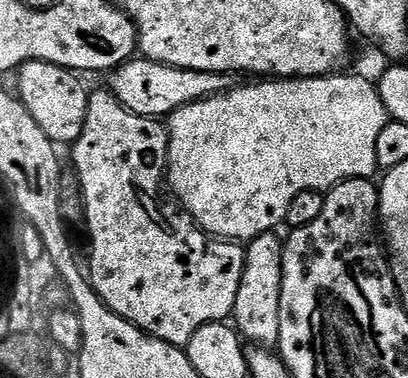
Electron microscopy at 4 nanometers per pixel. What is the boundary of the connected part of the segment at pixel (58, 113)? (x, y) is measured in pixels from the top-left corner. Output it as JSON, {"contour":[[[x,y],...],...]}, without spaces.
{"contour":[[[42,61],[25,63],[19,68],[19,75],[20,100],[24,102],[26,109],[30,109],[30,117],[34,117],[34,121],[42,125],[42,133],[46,133],[46,137],[50,137],[57,145],[75,144],[84,128],[90,94],[89,88],[86,89],[80,84],[81,76],[77,72],[69,71],[66,67]]]}

